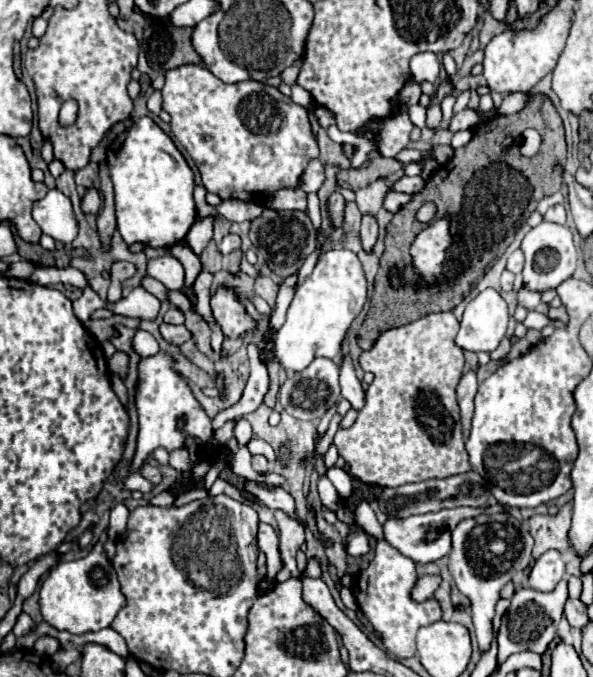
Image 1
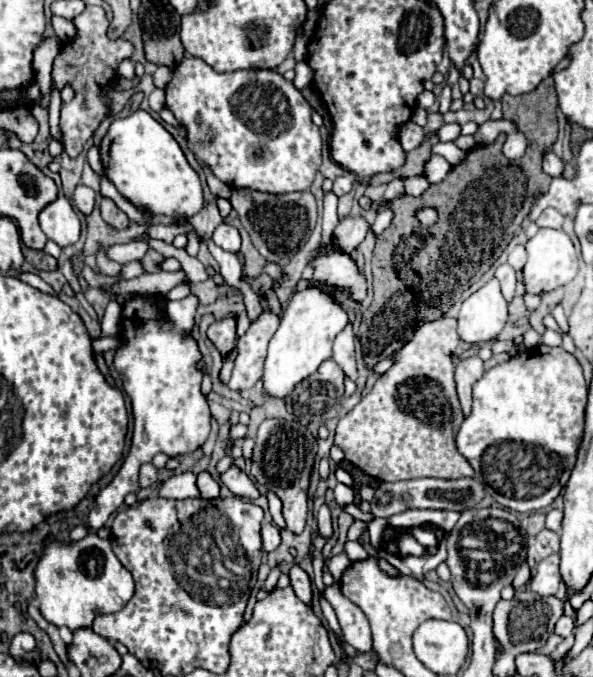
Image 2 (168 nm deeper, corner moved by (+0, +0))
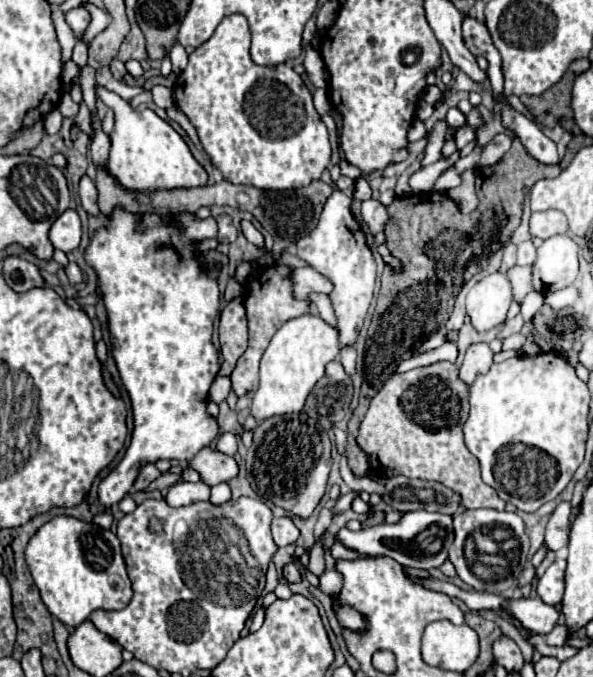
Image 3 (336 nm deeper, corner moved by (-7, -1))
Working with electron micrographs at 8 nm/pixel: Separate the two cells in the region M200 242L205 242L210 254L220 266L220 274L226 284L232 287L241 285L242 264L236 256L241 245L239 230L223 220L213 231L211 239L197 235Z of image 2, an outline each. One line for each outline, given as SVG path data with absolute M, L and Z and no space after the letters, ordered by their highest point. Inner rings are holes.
M223 220L220 225L213 231L211 239L216 246L219 246L224 251L238 253L241 245L241 237L239 230L233 225Z
M199 234L197 237L200 242L206 243L210 254L216 259L216 262L220 266L219 272L222 274L221 276L226 284L232 287L239 287L241 285L243 267L236 253L224 251L219 246L216 246L212 239L207 239Z

